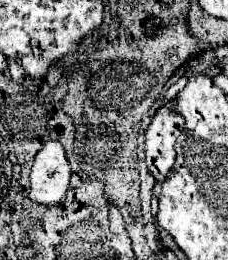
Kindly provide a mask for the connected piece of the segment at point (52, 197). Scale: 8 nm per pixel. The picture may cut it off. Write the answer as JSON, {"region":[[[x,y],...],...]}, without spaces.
{"region":[[[57,140],[45,142],[45,146],[37,152],[31,168],[29,198],[43,206],[59,204],[69,190],[69,178],[71,172],[63,144]]]}

